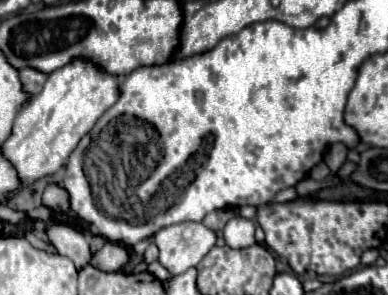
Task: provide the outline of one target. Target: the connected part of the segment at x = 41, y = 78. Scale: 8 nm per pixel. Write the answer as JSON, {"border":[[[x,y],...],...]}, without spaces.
{"border":[[[24,67],[24,69],[20,69],[20,79],[22,79],[22,85],[28,93],[38,95],[42,91],[48,75],[42,71],[34,71],[32,67]]]}

